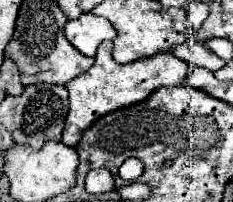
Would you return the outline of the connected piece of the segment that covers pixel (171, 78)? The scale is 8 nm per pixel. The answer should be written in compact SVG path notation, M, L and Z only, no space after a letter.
M103 42L97 50L95 64L83 74L75 76L69 84L69 114L65 120L65 128L61 134L61 142L67 146L75 146L83 130L87 130L99 116L113 112L115 108L123 108L135 102L143 102L153 90L159 86L175 86L181 84L189 72L187 62L179 62L171 50L163 50L163 54L155 54L155 58L141 58L135 64L117 64L113 60L113 42Z

